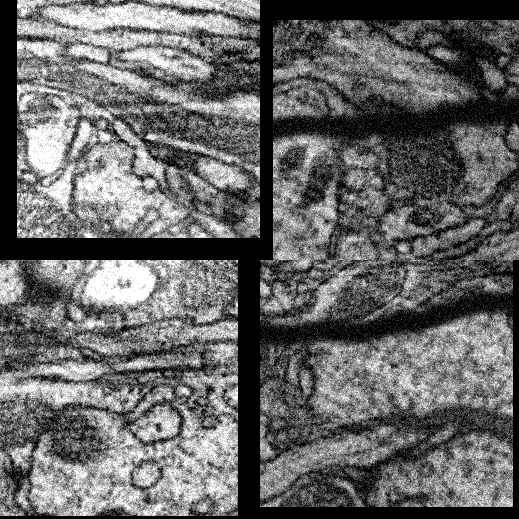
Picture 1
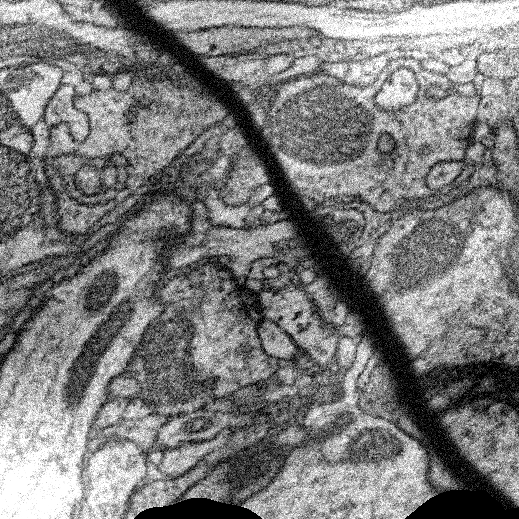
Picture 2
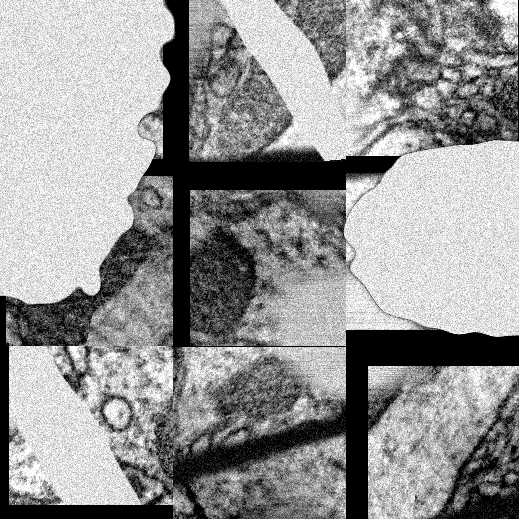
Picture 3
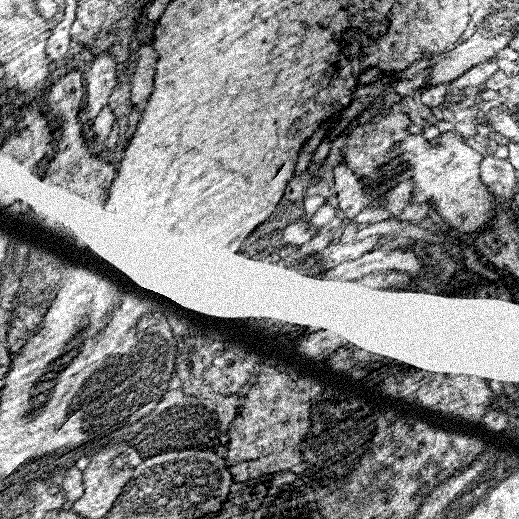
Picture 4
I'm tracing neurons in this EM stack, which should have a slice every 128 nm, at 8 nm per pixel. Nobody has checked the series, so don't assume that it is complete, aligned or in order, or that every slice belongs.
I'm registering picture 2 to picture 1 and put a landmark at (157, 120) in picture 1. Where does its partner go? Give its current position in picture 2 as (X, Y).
(136, 73)

